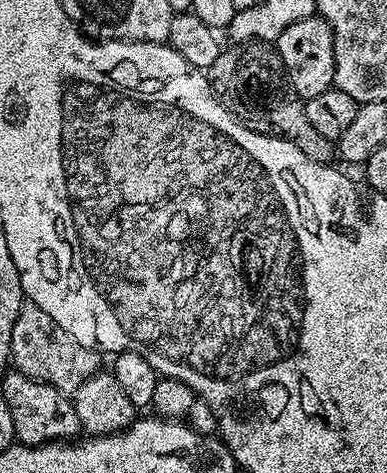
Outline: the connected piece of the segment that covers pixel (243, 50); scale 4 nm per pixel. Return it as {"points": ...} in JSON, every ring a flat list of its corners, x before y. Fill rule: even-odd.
{"points":[[239,42,222,49,219,60,215,60,207,71,207,77,213,97,223,104,223,108,227,108,227,112,231,112,239,124,251,128,251,132,295,144,295,148,299,148,299,152,310,160,332,163,335,158,334,143,327,136,319,136,319,132,315,132,315,127,307,120,304,101,287,85,284,73,278,72,280,70,277,51,270,43]]}

